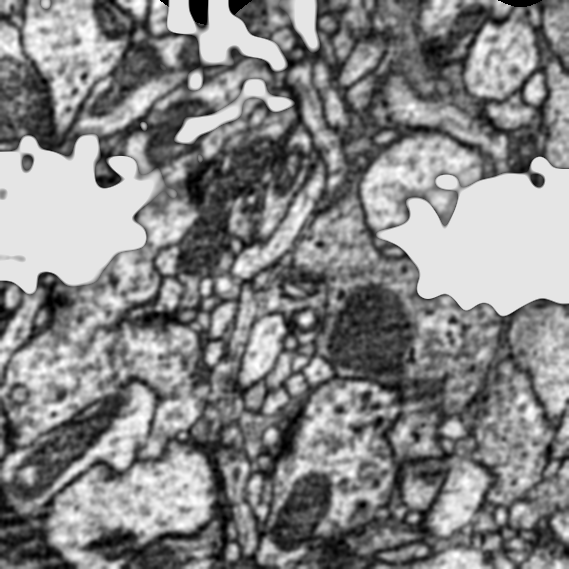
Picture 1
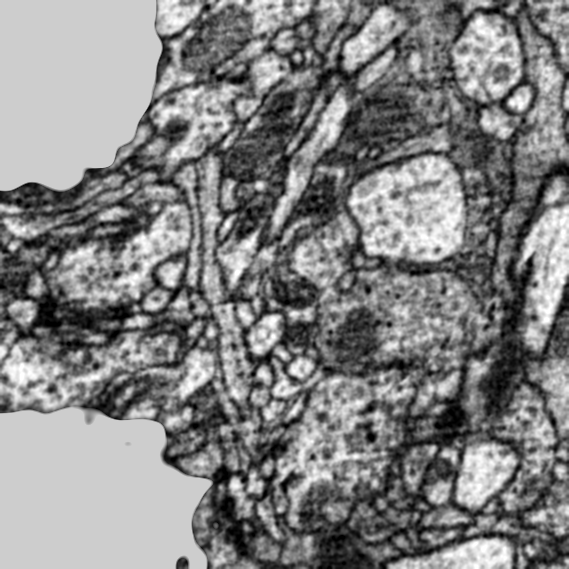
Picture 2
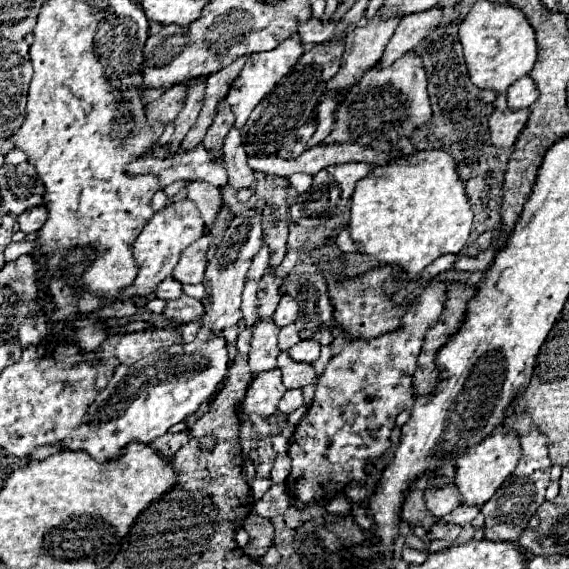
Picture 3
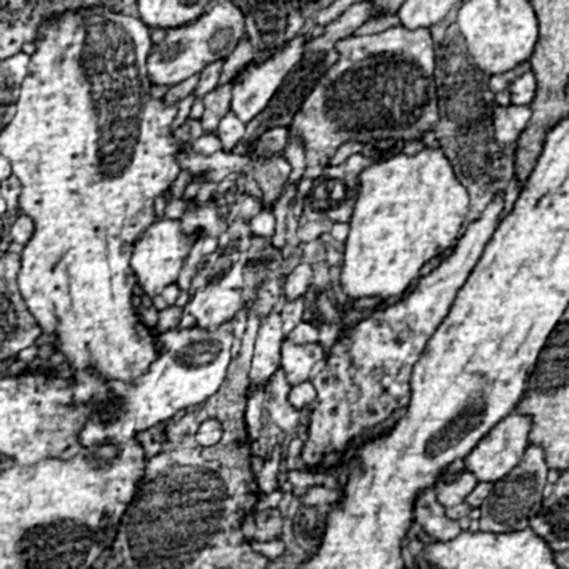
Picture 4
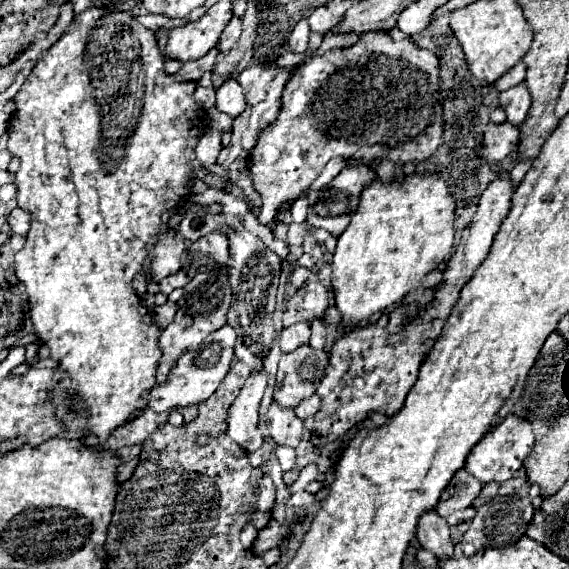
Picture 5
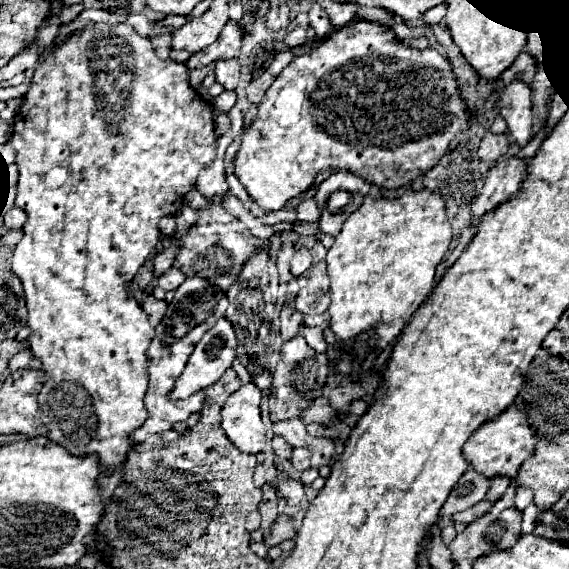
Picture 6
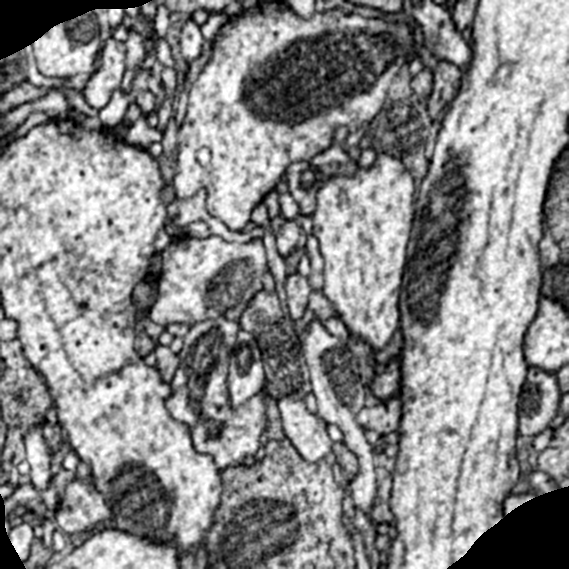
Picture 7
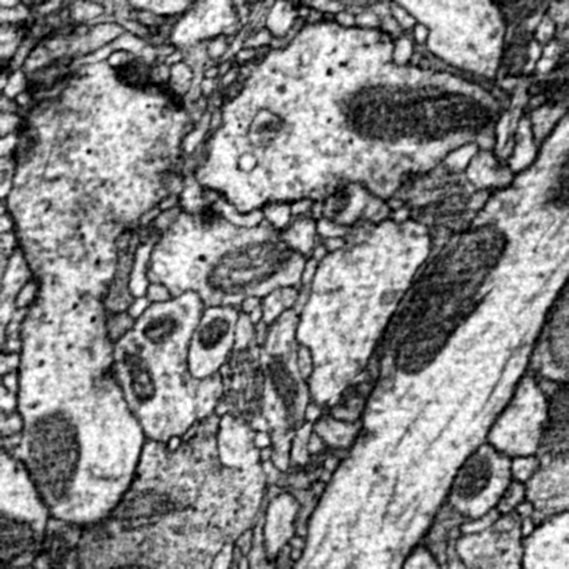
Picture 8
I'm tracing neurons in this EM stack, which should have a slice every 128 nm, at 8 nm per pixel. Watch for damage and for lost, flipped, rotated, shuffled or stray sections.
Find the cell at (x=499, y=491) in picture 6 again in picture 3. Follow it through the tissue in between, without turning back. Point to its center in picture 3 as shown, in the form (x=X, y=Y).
(x=465, y=514)

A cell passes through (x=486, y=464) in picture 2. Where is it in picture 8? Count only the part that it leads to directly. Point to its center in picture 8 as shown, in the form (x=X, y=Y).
(x=515, y=433)

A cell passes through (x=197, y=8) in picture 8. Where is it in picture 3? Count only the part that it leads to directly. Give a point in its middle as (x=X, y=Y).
(x=236, y=24)

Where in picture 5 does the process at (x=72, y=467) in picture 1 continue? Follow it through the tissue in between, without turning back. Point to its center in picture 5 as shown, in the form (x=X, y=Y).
(x=199, y=373)

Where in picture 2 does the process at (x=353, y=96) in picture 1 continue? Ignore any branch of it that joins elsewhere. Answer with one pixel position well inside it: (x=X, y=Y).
(x=373, y=72)

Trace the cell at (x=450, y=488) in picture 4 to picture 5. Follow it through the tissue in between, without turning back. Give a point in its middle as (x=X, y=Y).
(x=459, y=495)

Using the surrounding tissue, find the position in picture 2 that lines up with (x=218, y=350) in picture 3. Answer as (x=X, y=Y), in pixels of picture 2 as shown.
(x=209, y=358)

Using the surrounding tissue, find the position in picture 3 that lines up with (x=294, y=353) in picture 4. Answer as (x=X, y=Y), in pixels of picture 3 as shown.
(x=290, y=363)

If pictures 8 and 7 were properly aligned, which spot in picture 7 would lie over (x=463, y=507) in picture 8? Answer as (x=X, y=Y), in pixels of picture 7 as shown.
(x=531, y=430)

